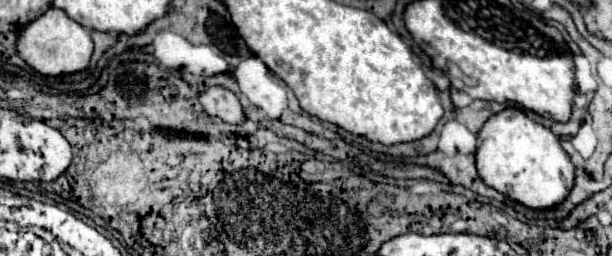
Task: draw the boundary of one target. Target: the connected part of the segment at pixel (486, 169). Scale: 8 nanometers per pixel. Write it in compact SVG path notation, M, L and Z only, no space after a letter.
M518 108L494 114L478 134L476 168L484 184L532 210L560 206L574 186L574 164L550 128L530 120Z

